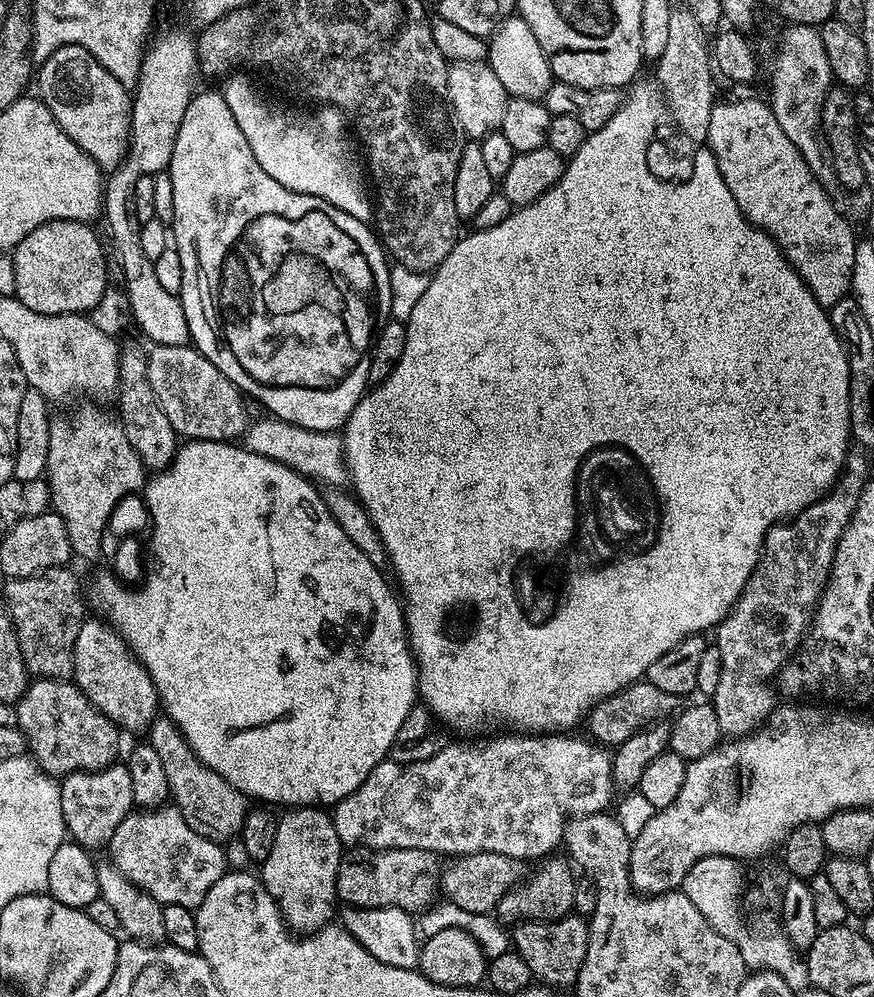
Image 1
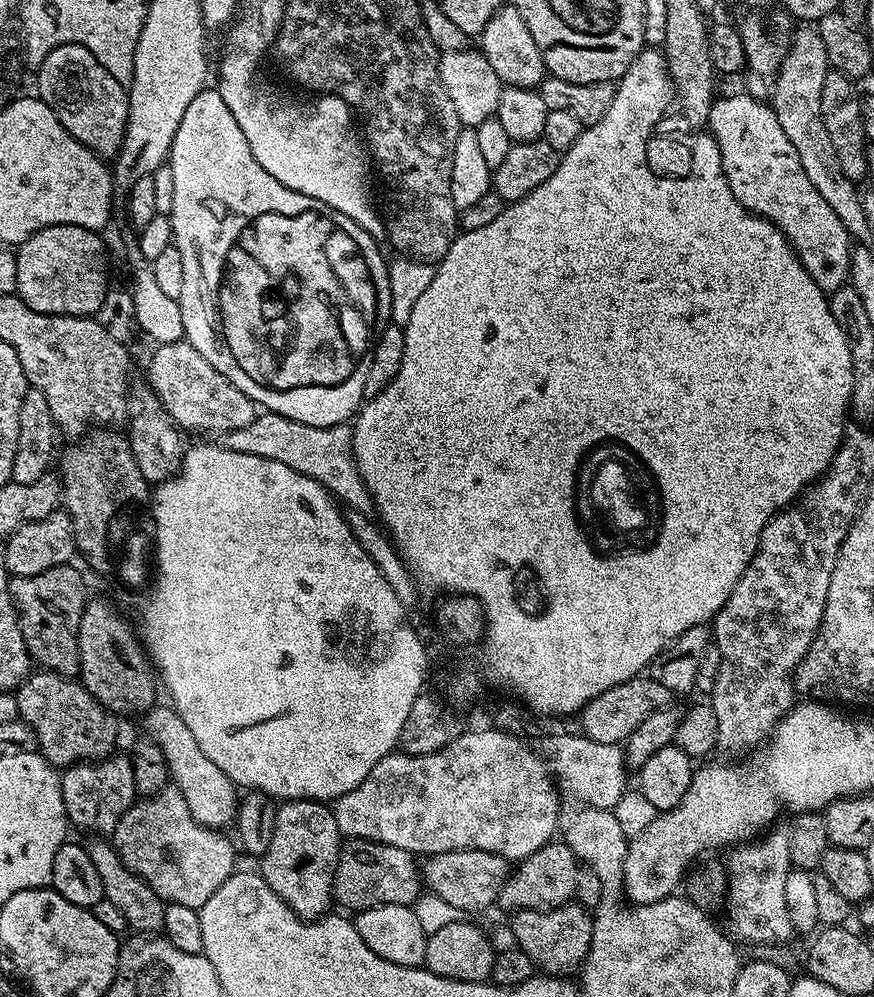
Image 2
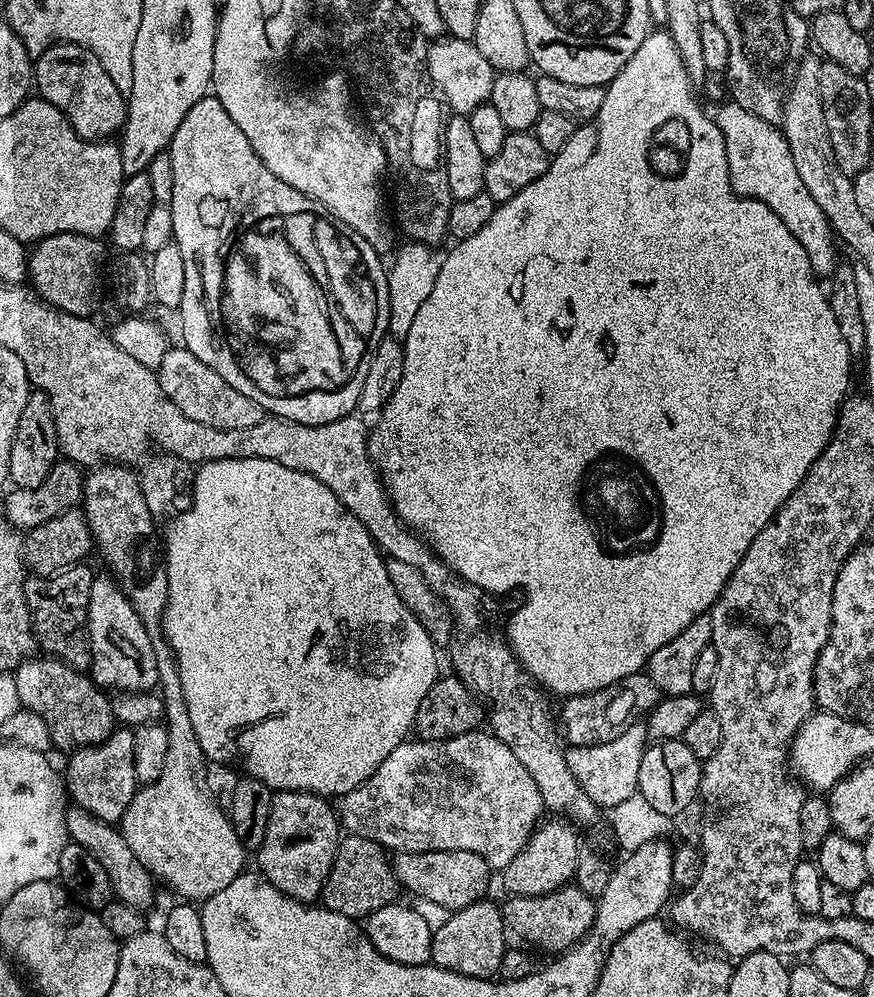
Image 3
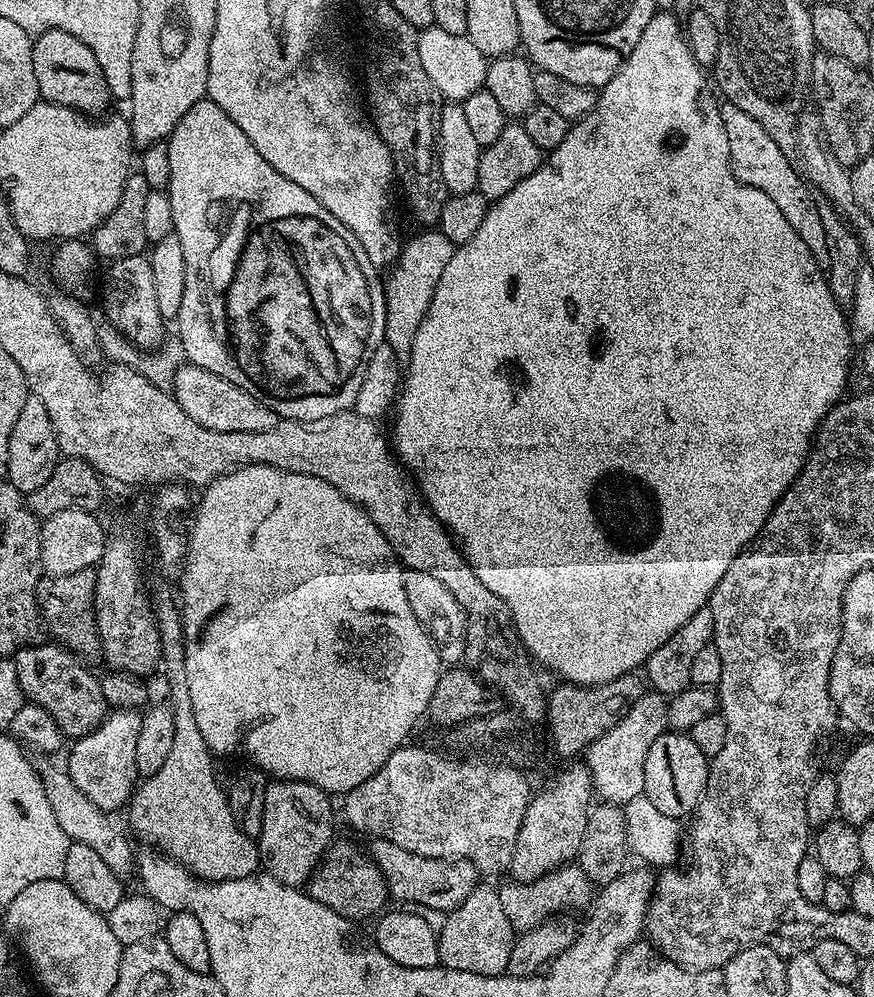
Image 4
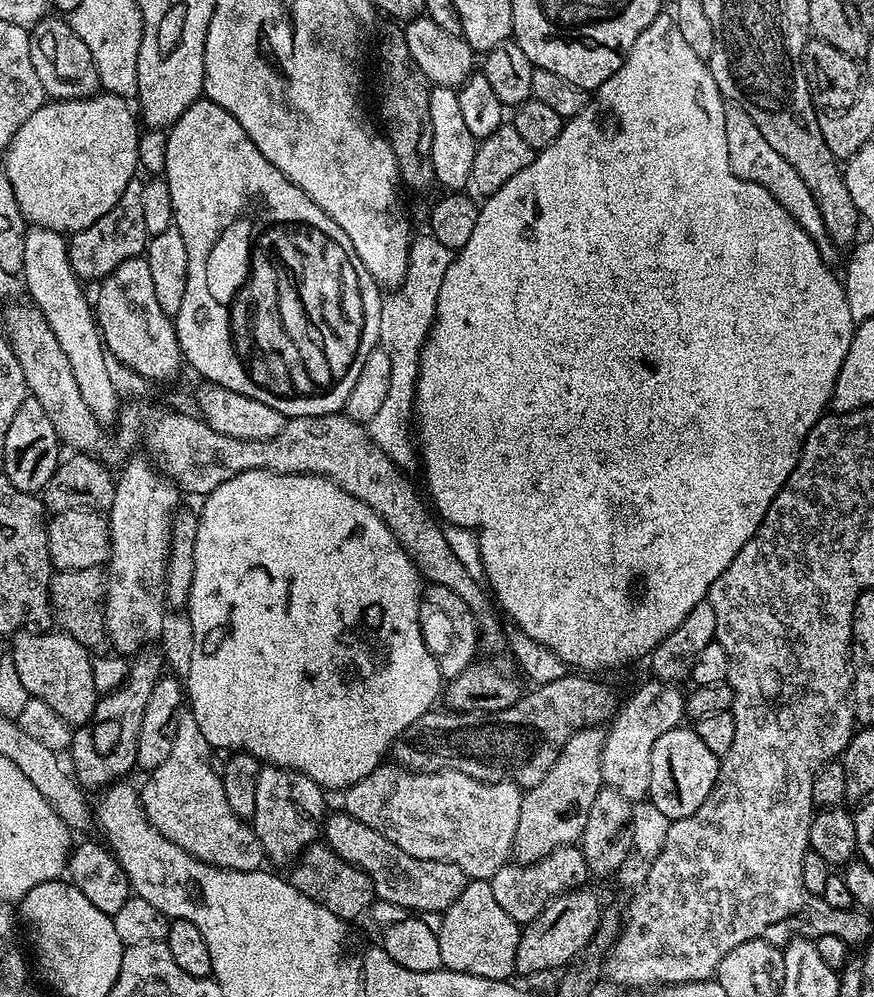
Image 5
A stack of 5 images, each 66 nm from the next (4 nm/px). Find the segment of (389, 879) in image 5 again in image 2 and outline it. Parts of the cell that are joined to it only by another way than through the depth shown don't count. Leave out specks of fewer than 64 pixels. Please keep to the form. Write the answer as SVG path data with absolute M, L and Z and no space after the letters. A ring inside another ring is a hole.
M467 848L457 852L440 852L437 856L427 857L422 864L422 880L428 888L444 904L457 908L457 913L472 914L468 912L480 912L497 903L500 891L510 875L509 861L503 856Z

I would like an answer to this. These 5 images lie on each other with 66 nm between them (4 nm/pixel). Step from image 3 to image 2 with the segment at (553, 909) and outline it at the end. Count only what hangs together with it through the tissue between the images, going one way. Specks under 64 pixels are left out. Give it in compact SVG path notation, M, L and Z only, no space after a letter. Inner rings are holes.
M578 903L563 904L554 910L526 910L511 913L515 947L524 952L541 973L561 978L571 977L583 965L592 941L592 917L589 909Z

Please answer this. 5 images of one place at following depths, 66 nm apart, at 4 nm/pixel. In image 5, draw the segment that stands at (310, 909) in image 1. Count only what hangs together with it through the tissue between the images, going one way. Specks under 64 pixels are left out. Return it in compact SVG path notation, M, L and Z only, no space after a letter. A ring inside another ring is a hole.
M261 767L258 774L257 806L250 821L265 857L276 864L291 865L307 848L321 839L326 809L325 789L306 774L289 768Z

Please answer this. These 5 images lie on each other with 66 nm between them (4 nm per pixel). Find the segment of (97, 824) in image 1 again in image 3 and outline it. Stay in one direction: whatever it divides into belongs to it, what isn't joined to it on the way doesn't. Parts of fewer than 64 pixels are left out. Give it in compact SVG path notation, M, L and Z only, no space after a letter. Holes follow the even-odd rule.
M128 726L117 727L115 732L101 742L89 748L75 749L67 757L68 769L63 769L62 779L67 795L75 807L94 814L107 824L116 824L126 814L126 806L134 798L138 787L134 774L134 738L135 731Z

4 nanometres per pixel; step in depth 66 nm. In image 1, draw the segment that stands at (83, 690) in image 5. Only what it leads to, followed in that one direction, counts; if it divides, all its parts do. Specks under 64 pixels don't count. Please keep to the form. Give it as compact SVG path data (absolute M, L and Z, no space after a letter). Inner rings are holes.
M33 679L14 713L31 759L47 776L63 778L75 772L97 772L117 763L121 729L95 708L75 683Z

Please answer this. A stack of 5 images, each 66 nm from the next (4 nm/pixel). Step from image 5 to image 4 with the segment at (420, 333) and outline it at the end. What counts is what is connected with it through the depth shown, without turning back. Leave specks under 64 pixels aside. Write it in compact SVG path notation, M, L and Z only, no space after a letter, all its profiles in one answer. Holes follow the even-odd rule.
M424 230L421 236L413 240L403 241L400 256L391 265L389 276L384 285L384 305L386 306L386 326L384 327L384 343L394 350L400 361L407 361L414 346L414 334L418 334L418 326L422 326L422 318L426 318L426 310L430 310L430 298L434 298L434 290L438 290L438 278L442 278L442 270L446 270L450 258L456 253L457 245L451 244L438 230Z

